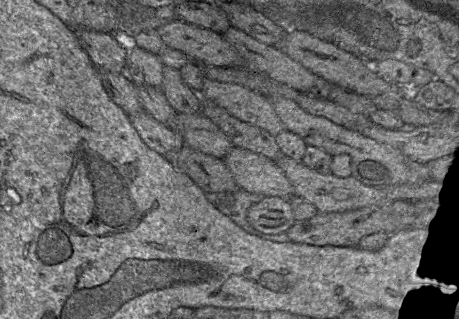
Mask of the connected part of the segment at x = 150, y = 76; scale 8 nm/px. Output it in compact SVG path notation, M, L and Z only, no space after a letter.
M133 44L127 46L125 73L134 85L160 88L163 80L163 65L158 55Z

